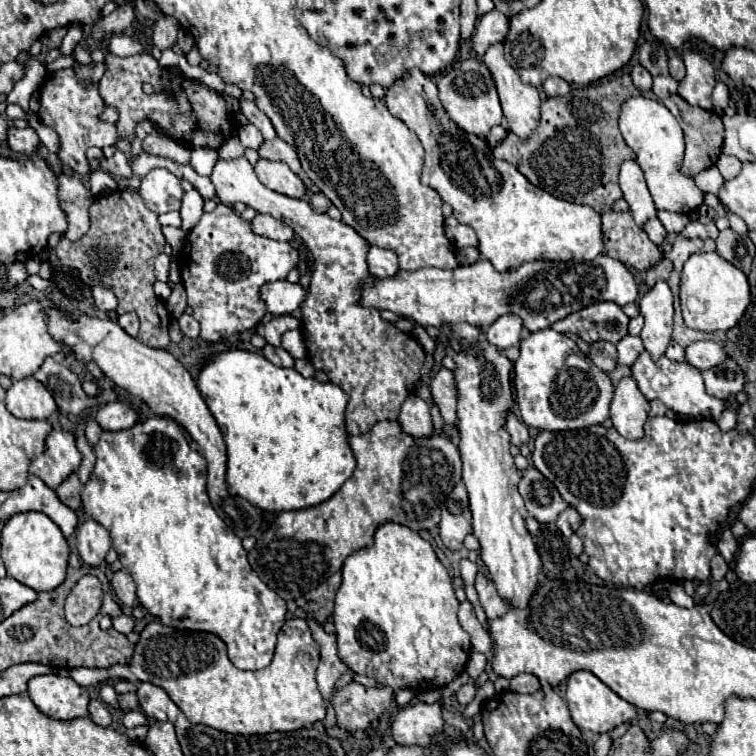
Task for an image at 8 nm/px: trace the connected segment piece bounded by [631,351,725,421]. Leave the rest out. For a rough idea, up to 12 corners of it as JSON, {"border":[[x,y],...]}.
{"border":[[639,355],[633,379],[647,401],[717,421],[723,401],[707,395],[699,369]]}

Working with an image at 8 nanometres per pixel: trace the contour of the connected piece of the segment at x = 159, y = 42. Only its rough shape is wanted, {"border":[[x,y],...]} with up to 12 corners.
{"border":[[159,17],[153,27],[153,45],[171,49],[179,23],[175,17]]}

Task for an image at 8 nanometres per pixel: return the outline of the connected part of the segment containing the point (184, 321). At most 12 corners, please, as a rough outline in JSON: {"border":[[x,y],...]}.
{"border":[[183,313],[179,325],[183,335],[199,337],[199,323]]}

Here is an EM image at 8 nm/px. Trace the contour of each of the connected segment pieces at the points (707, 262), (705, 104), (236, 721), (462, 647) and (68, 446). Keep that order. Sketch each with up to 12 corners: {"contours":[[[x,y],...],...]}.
{"contours":[[[717,253],[681,271],[685,325],[729,331],[751,303],[747,275]],[[693,51],[683,61],[687,75],[679,95],[689,105],[713,109],[715,71]],[[305,619],[273,661],[241,671],[213,633],[149,623],[131,663],[71,669],[81,685],[167,691],[193,725],[295,731],[325,719]],[[387,521],[347,557],[339,657],[393,691],[465,671],[429,541]],[[51,431],[29,465],[51,489],[81,463],[75,437]]]}

